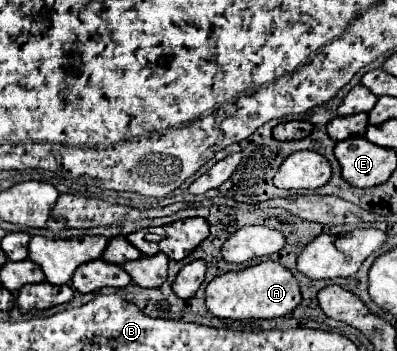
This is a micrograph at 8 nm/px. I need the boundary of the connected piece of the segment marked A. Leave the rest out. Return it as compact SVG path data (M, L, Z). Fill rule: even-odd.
M260 262L236 272L216 276L206 286L206 306L218 318L248 320L248 318L280 318L292 314L300 304L298 280L278 262Z

